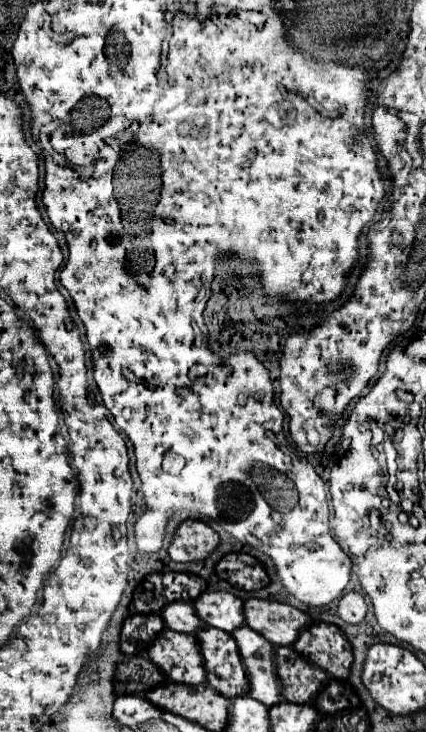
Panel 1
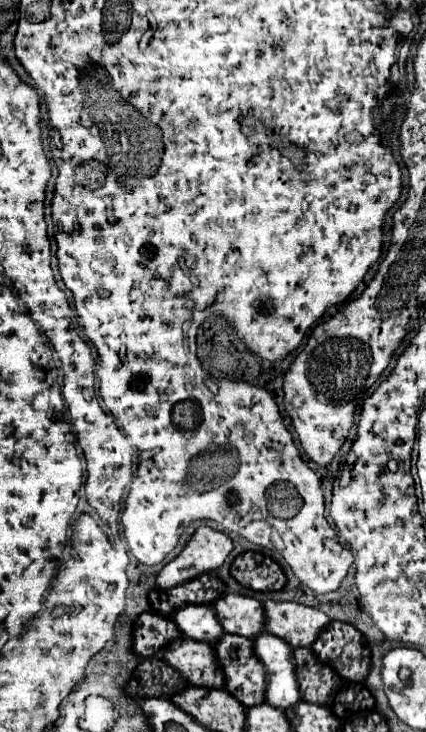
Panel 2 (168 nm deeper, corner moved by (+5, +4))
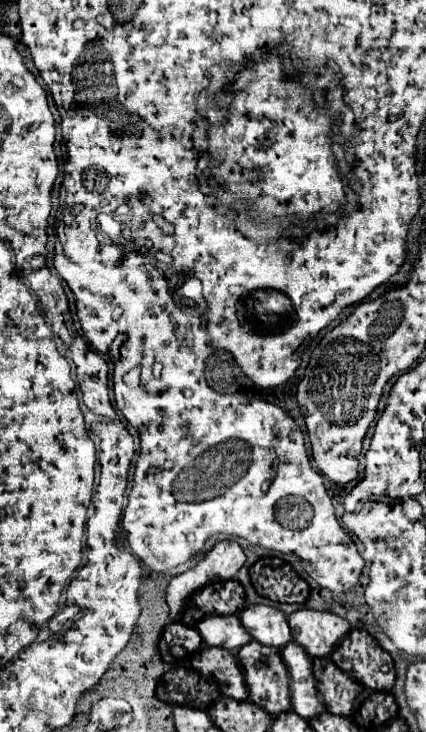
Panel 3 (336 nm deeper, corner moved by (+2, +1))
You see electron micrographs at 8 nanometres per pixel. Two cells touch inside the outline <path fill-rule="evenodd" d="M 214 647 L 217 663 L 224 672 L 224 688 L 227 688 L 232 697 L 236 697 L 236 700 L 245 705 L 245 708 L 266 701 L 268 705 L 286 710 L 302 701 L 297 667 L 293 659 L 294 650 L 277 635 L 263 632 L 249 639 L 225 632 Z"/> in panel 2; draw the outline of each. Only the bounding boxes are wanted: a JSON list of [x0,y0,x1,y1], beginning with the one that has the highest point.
[[214,632,265,708],[253,632,301,710]]

